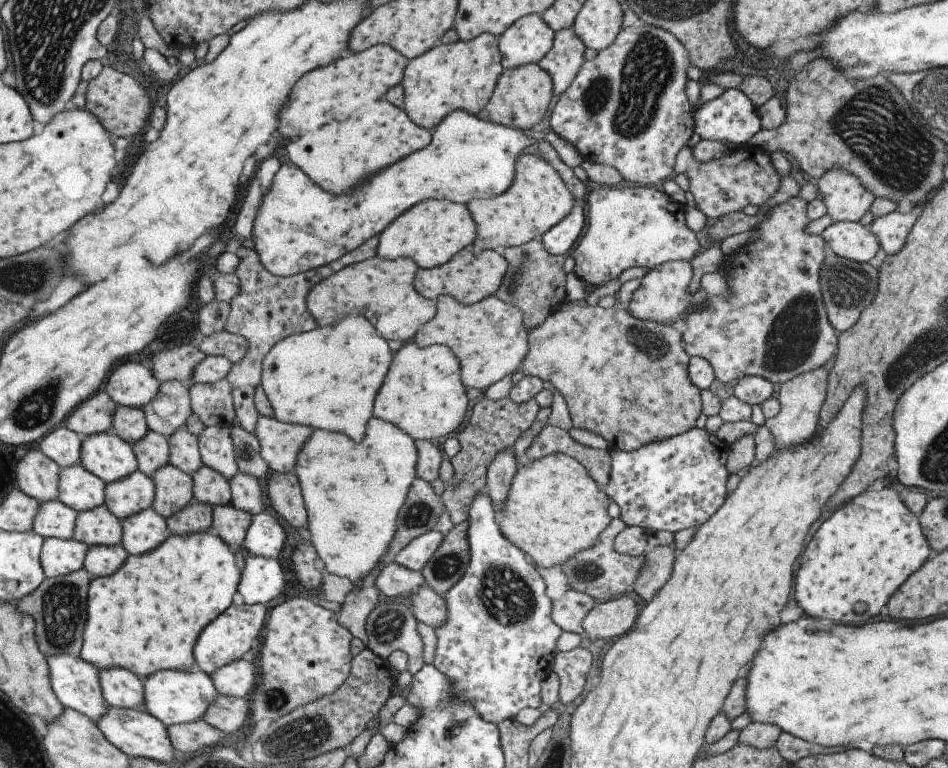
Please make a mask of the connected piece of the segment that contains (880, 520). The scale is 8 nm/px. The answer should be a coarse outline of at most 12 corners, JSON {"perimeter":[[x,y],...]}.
{"perimeter":[[888,487],[807,542],[793,600],[859,626],[926,561],[918,517]]}

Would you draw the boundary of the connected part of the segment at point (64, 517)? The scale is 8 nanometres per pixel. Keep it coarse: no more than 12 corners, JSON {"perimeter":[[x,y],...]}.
{"perimeter":[[55,498],[38,503],[30,528],[71,539],[76,512]]}

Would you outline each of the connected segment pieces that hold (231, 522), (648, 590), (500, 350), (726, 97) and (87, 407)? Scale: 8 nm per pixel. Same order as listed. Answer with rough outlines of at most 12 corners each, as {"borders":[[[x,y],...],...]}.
{"borders":[[[230,503],[212,506],[210,533],[234,552],[250,514]],[[670,545],[648,548],[631,588],[649,602],[669,578]],[[495,295],[435,301],[421,348],[448,346],[465,388],[521,367],[527,330]],[[686,82],[701,139],[736,146],[761,129],[757,110],[739,89],[701,103]],[[100,388],[63,425],[81,438],[111,431],[117,405]]]}

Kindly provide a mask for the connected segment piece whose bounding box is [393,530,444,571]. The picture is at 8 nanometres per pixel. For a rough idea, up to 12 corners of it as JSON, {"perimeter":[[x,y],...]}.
{"perimeter":[[443,534],[416,536],[393,561],[420,571],[439,548]]}

